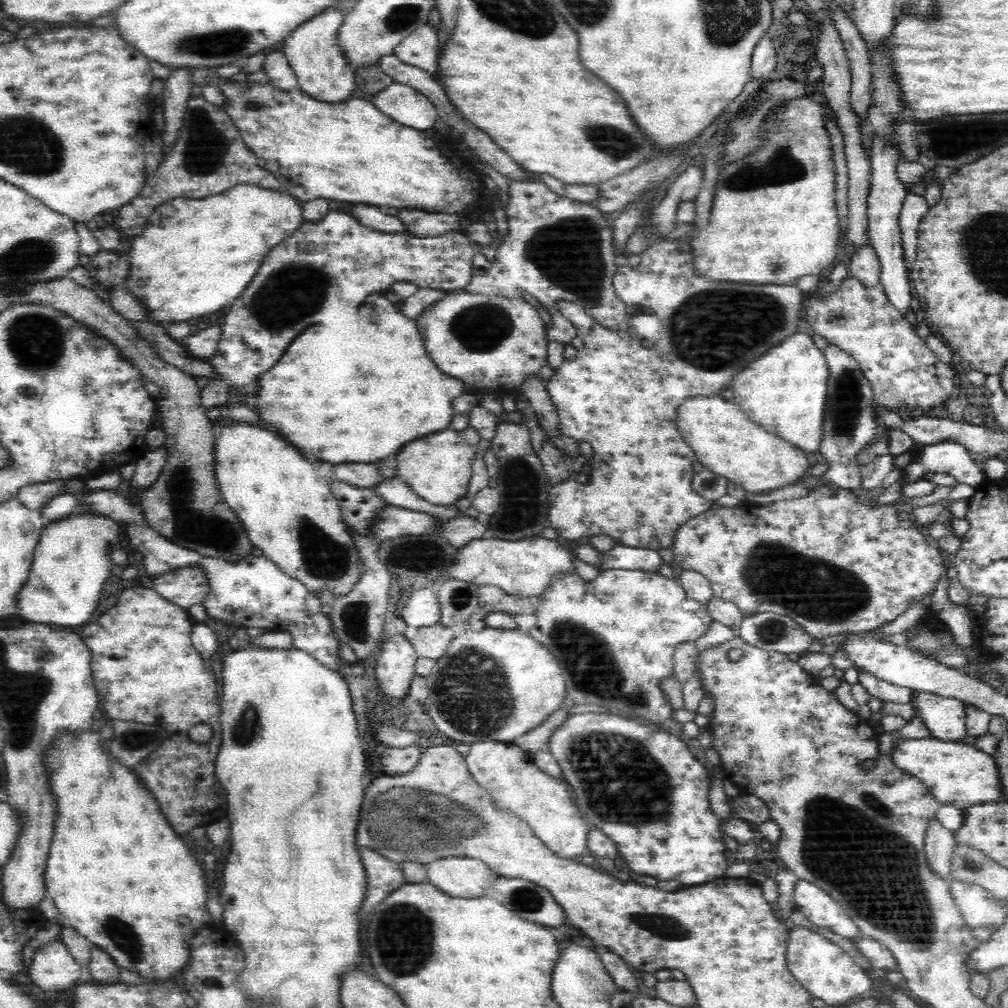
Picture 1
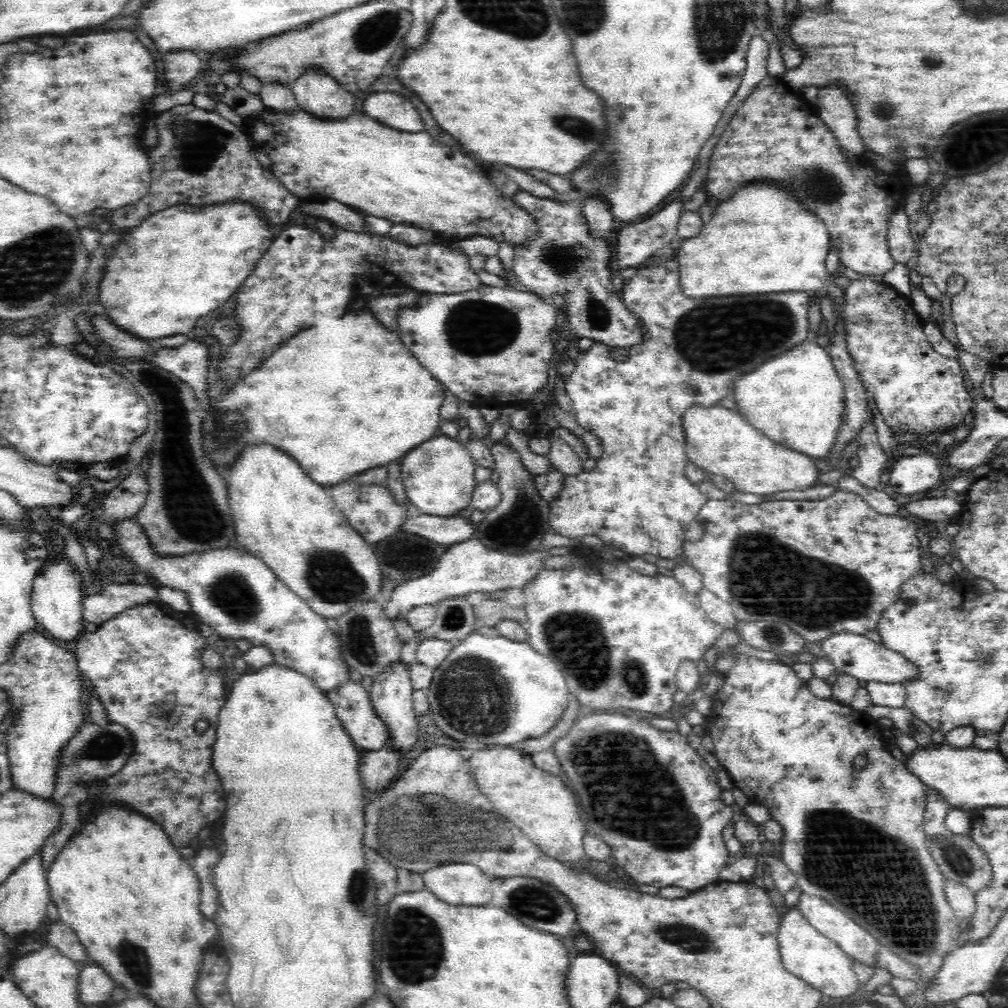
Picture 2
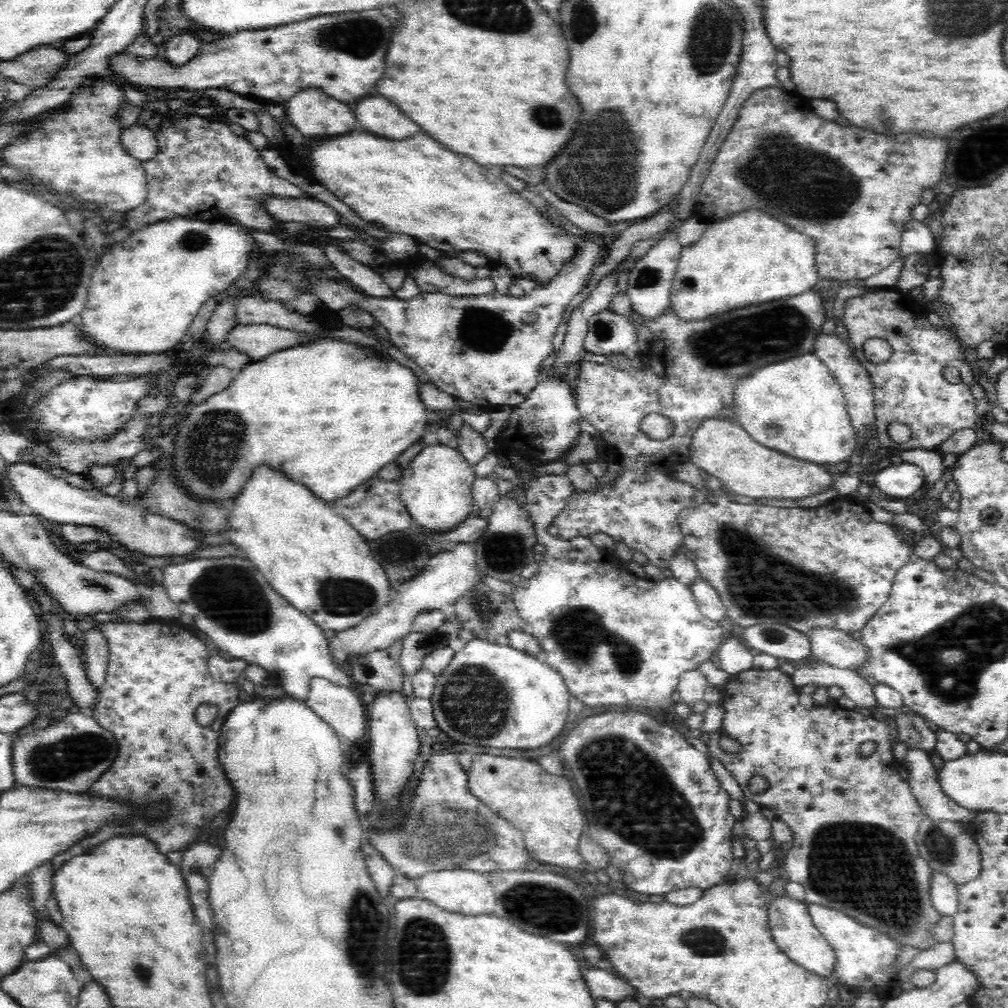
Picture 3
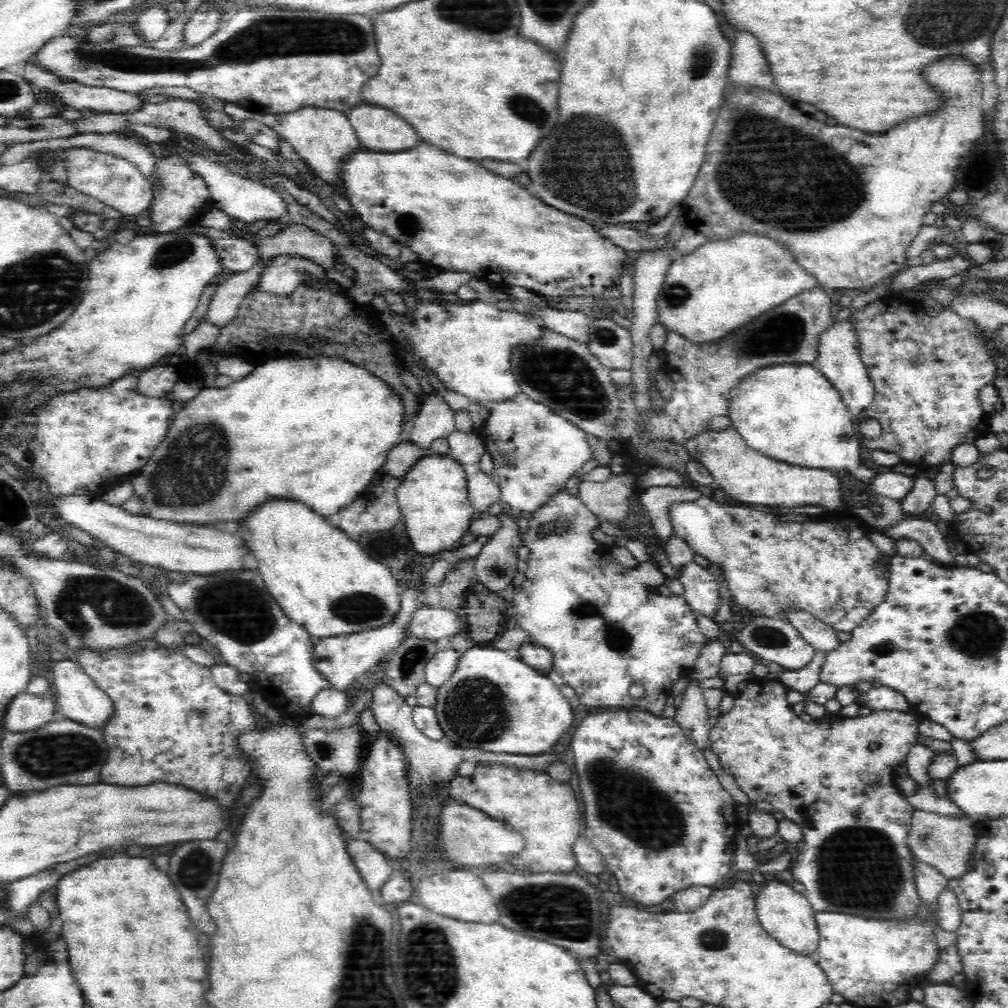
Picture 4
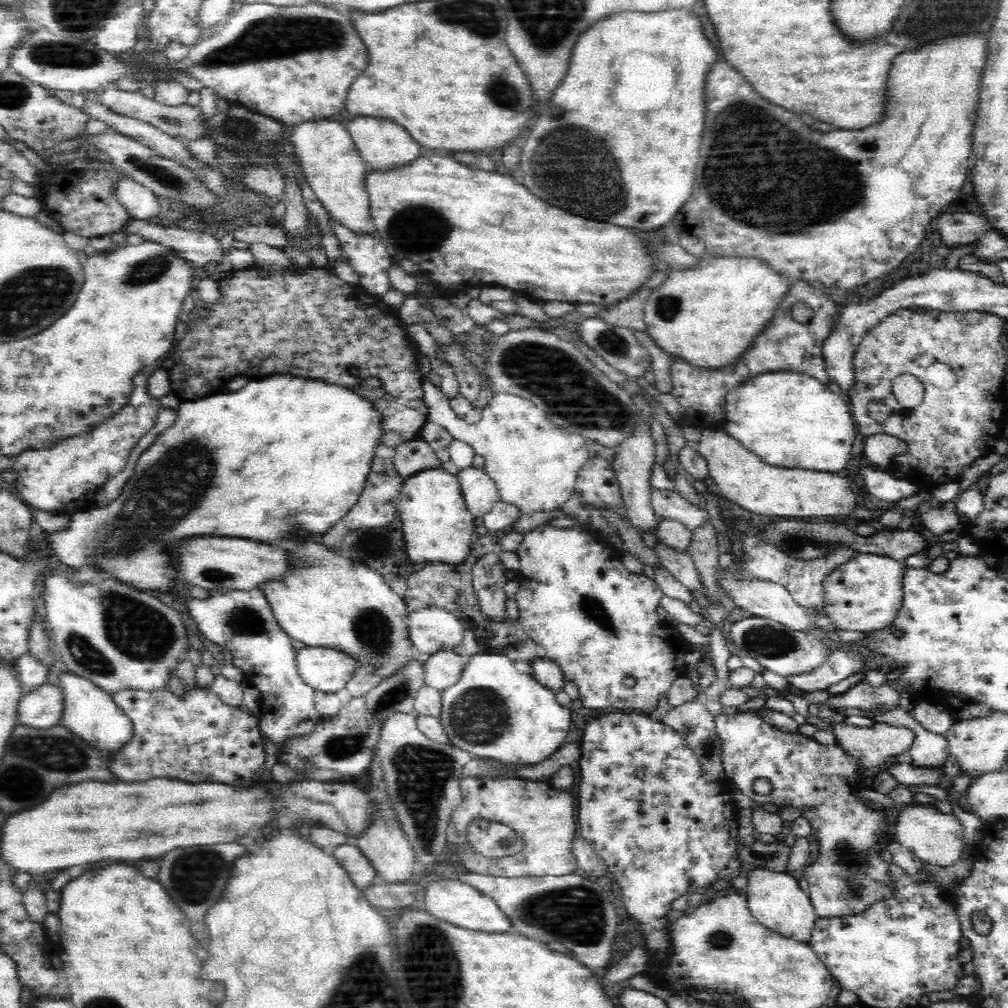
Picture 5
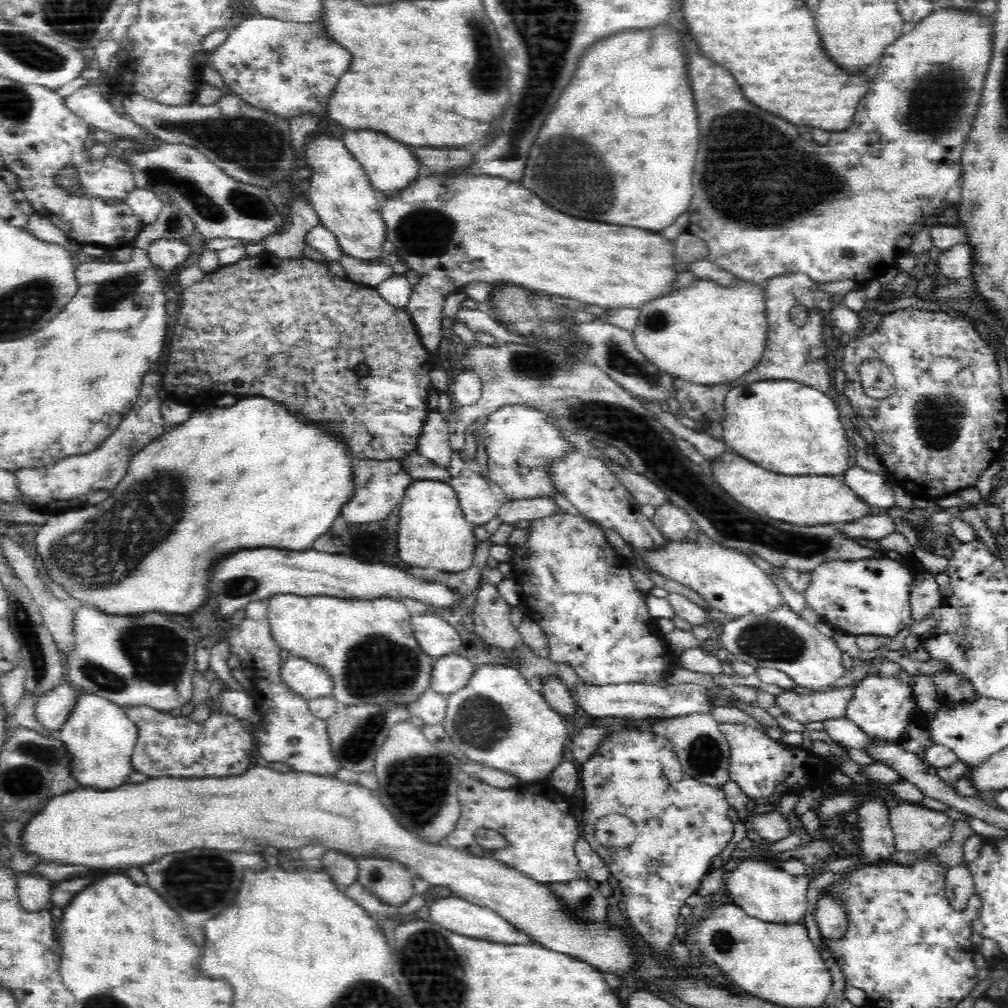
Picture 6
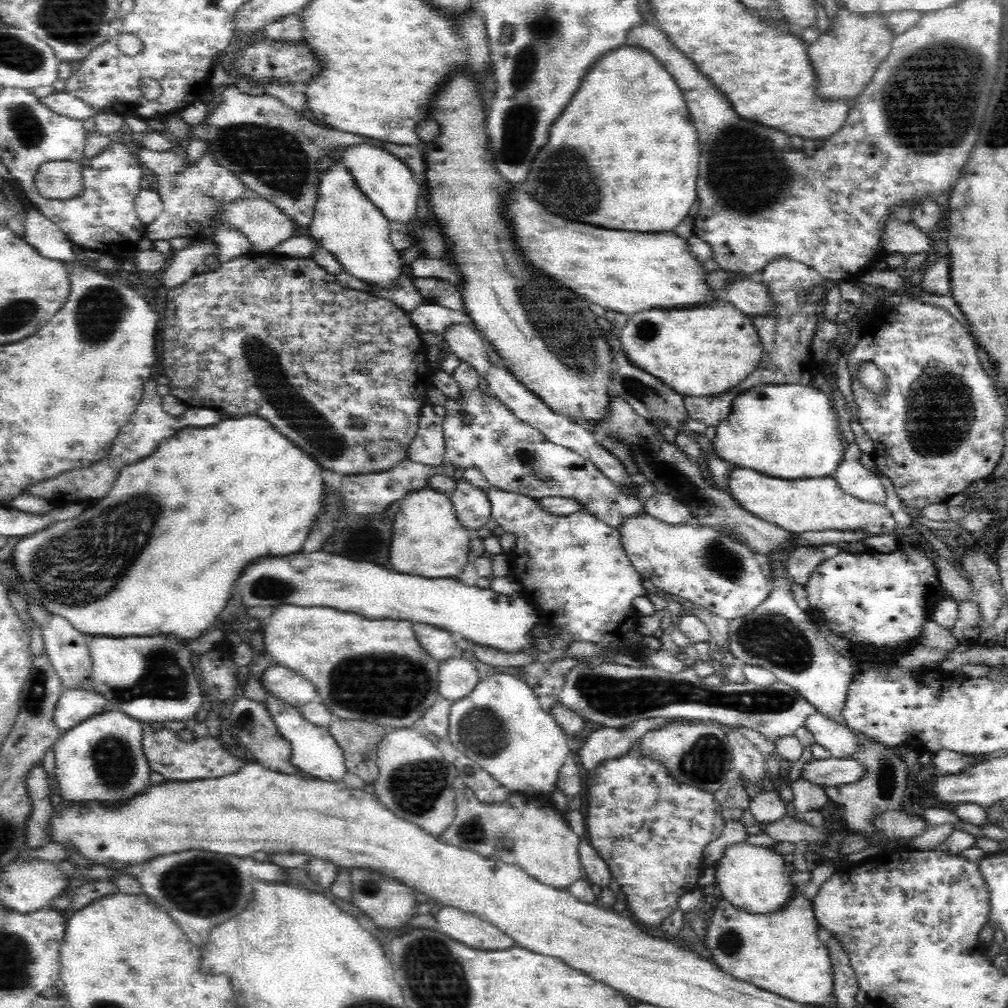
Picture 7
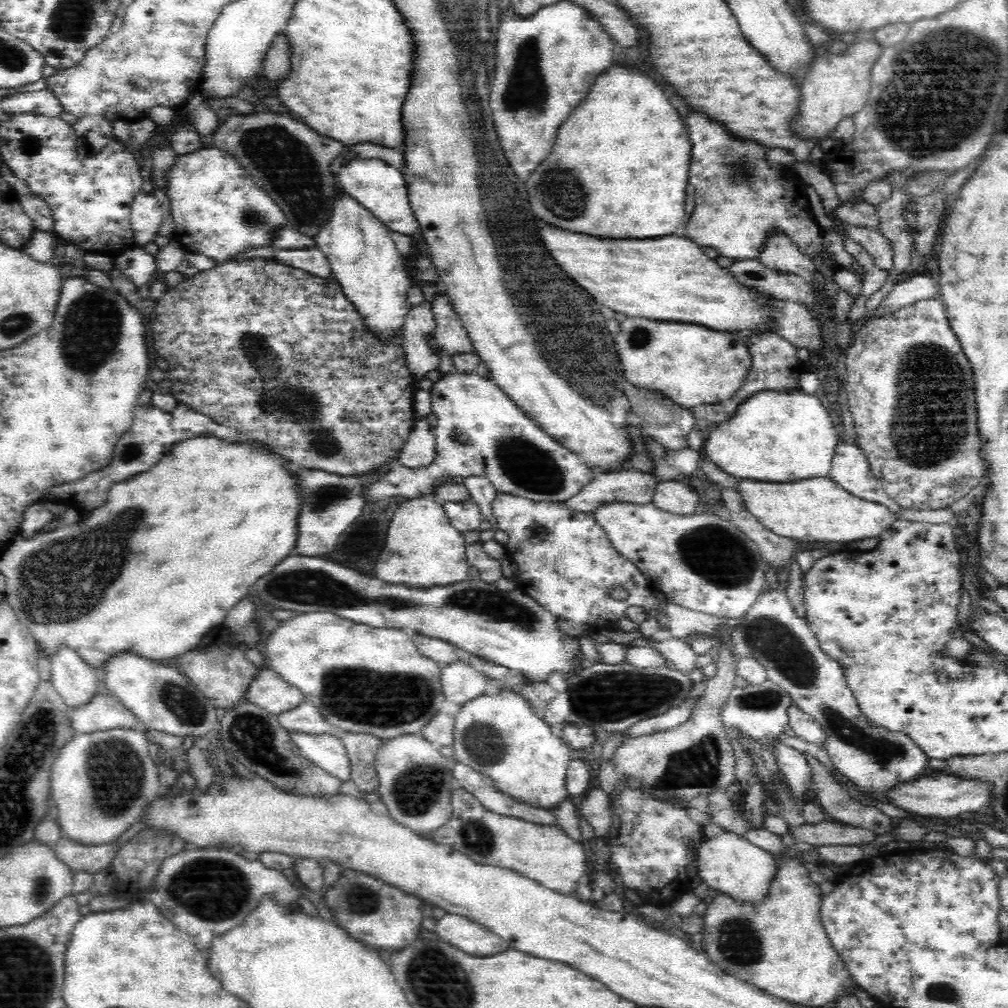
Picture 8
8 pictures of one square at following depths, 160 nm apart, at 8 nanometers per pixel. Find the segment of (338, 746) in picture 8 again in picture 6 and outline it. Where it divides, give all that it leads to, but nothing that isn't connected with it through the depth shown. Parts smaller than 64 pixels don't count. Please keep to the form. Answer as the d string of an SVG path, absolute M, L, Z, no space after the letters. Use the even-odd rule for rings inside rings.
M252 602L246 604L243 609L246 617L235 626L228 624L225 630L225 640L229 642L231 654L239 656L241 666L254 671L251 674L253 684L251 695L253 701L256 702L256 708L260 710L263 717L263 725L260 725L259 729L253 732L253 736L256 736L260 756L263 756L269 762L290 764L294 771L334 776L334 773L340 770L341 766L331 753L326 721L316 718L309 709L309 700L304 699L300 693L292 691L288 688L288 685L284 685L280 678L281 667L284 662L280 654L282 649L276 644L272 633L270 633L267 602Z

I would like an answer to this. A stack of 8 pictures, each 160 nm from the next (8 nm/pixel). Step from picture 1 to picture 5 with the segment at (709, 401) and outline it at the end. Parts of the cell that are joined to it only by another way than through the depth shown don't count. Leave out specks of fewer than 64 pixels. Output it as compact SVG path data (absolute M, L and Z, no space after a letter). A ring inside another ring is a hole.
M724 428L703 429L701 439L692 446L705 458L710 476L709 483L715 492L733 504L740 504L740 508L746 508L746 512L756 512L758 516L846 516L848 512L853 512L852 508L856 506L856 496L848 488L846 478L824 471L785 469L768 464L736 438L728 435Z

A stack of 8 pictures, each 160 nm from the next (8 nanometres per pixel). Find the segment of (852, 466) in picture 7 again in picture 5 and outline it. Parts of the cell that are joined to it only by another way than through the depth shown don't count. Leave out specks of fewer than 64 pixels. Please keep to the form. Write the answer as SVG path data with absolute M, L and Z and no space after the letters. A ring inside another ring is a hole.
M870 466L864 468L862 474L866 478L865 486L868 492L876 498L888 502L897 502L919 492L918 487L906 478L898 474L893 475L888 470L878 467L876 467L876 470L870 470Z

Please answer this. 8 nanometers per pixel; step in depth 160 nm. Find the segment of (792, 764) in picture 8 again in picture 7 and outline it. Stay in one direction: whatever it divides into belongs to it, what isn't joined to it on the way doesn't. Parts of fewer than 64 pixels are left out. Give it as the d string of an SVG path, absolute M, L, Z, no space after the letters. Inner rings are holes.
M849 756L848 758L814 758L803 766L800 777L825 788L827 785L836 787L850 785L860 779L862 774L864 774L864 765L860 765L860 761L852 760Z

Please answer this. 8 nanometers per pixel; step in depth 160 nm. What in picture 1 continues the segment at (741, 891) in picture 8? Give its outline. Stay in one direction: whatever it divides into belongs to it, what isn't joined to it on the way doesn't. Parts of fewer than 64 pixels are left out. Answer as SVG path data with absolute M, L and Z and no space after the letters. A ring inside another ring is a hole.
M794 926L788 932L786 962L792 976L814 997L821 998L828 1005L842 1005L860 994L866 995L872 989L872 981L841 947L816 933L814 929Z

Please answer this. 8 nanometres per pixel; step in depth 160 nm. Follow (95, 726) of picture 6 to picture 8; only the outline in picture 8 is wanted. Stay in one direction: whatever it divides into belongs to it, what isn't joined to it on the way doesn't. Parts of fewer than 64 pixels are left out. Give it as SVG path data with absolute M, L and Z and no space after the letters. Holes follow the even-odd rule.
M110 729L93 733L76 733L52 763L51 797L56 803L56 821L64 838L84 845L106 845L123 840L132 822L138 822L142 810L163 794L159 776L163 772L150 757L148 737L140 729Z

